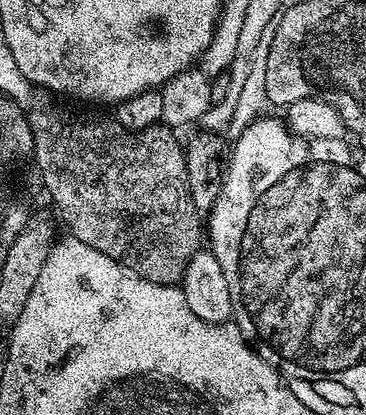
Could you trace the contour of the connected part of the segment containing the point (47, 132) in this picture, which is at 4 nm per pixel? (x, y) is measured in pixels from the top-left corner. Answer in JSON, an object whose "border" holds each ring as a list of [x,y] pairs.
{"border":[[[40,92],[37,95],[36,99],[35,97],[31,99],[32,110],[27,111],[28,123],[34,140],[34,166],[40,169],[40,178],[44,181],[44,186],[48,189],[48,194],[52,197],[61,220],[68,225],[68,230],[72,233],[71,237],[82,244],[90,245],[93,250],[100,253],[100,257],[114,260],[139,278],[146,279],[147,282],[163,286],[180,286],[184,281],[186,264],[202,246],[202,218],[196,213],[194,200],[190,200],[190,184],[186,176],[186,160],[184,159],[185,147],[182,142],[180,146],[179,140],[176,139],[177,131],[163,124],[157,124],[145,130],[130,131],[111,117],[88,119],[86,115],[79,114],[78,111],[71,110],[68,106],[59,106],[56,103],[59,101],[47,92]]]}

